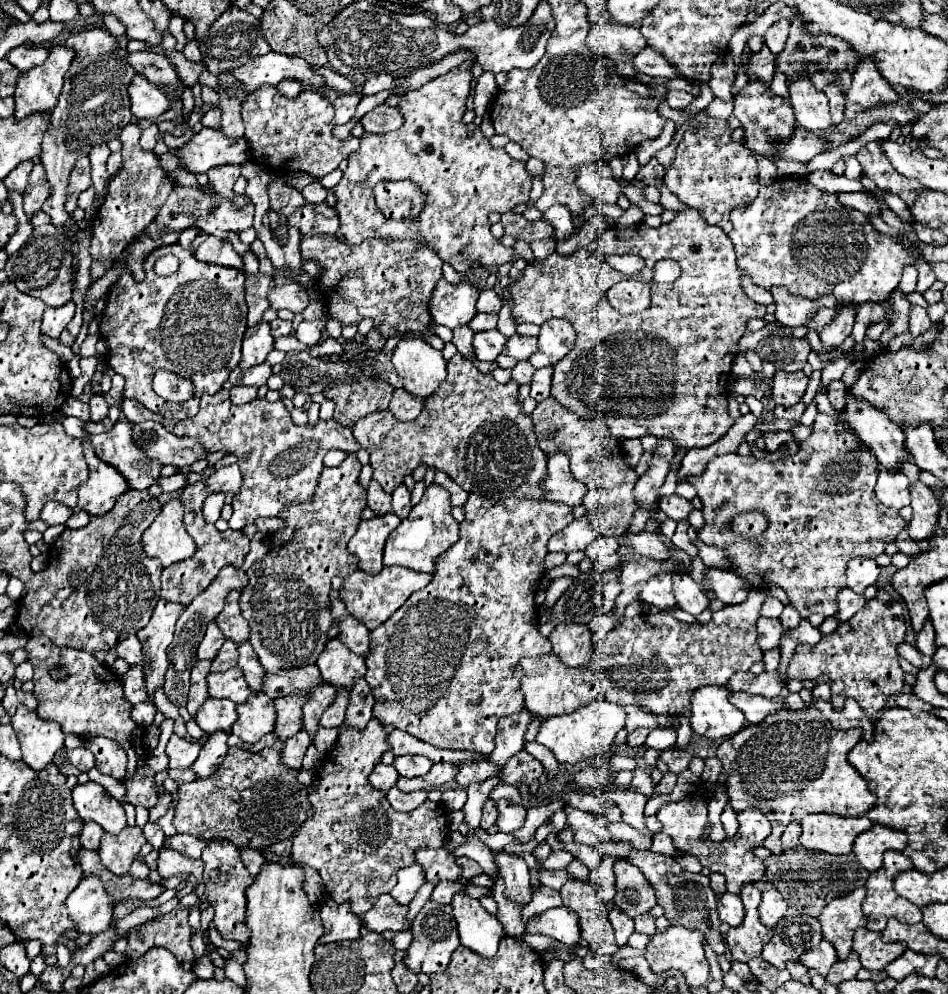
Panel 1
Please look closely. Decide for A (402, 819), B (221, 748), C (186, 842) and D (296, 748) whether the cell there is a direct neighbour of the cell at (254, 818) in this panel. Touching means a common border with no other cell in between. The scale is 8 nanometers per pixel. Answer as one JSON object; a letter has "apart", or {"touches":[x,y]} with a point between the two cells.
{"A":{"touches":[309,815]},"B":{"touches":[217,767]},"C":{"touches":[194,836]},"D":{"touches":[287,764]}}

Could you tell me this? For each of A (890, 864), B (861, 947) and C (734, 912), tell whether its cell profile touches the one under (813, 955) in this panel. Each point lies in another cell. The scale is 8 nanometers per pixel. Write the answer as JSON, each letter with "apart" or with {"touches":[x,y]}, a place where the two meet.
{"A":"apart","B":"apart","C":"apart"}

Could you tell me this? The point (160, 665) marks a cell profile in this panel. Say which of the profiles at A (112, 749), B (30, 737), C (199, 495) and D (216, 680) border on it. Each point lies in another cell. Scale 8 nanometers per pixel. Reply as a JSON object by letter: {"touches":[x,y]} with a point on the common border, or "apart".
{"A":"apart","B":"apart","C":{"touches":[173,601]},"D":"apart"}

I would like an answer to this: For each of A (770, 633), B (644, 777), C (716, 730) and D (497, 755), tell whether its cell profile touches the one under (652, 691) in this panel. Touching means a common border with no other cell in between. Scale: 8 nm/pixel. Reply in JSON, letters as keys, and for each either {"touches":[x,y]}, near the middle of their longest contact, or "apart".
{"A":{"touches":[758,634]},"B":"apart","C":{"touches":[703,686]},"D":{"touches":[529,712]}}

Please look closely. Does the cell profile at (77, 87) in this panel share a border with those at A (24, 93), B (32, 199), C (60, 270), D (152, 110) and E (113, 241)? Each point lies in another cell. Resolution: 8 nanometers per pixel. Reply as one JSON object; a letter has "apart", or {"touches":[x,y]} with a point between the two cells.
{"A":{"touches":[64,74]},"B":{"touches":[47,180]},"C":{"touches":[57,226]},"D":{"touches":[129,97]},"E":{"touches":[124,126]}}

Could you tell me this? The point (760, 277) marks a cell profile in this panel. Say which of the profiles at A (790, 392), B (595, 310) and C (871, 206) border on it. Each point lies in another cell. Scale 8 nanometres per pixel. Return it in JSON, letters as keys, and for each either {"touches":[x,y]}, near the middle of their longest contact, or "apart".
{"A":"apart","B":{"touches":[734,251]},"C":{"touches":[851,206]}}

